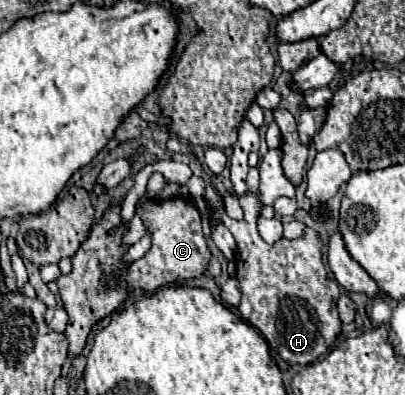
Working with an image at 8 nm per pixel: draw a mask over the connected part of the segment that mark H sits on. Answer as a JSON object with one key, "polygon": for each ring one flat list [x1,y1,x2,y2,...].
{"polygon":[[269,149,259,165,261,183,259,191,239,197,245,219,233,221,219,201,217,193,211,185,205,187,205,201,213,211,211,221,218,221,229,227,233,233,239,257,237,257,237,281,241,287,241,317,257,327,261,335,267,339,269,347,273,347,273,339,277,343,277,353,287,363,309,365,319,359,335,341,341,331,341,321,337,315,337,299,339,285,327,277,323,259,321,259,321,241,313,229,305,229,305,235,299,239,279,239,273,245,267,245,259,237,257,220,263,205,273,205,277,197,295,197,295,187,285,179,281,169,281,149]]}

